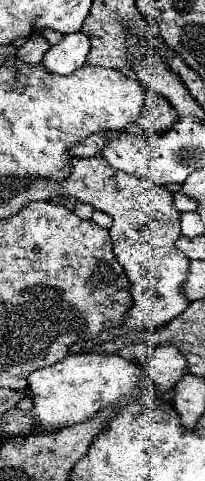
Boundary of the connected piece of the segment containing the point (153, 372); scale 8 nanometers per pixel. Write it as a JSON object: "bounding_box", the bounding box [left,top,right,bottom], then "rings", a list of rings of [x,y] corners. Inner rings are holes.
{"bounding_box":[144,345,188,397],"rings":[[[162,345],[152,349],[144,369],[148,377],[158,385],[160,397],[164,397],[174,387],[174,383],[188,373],[188,363],[174,345]]]}

